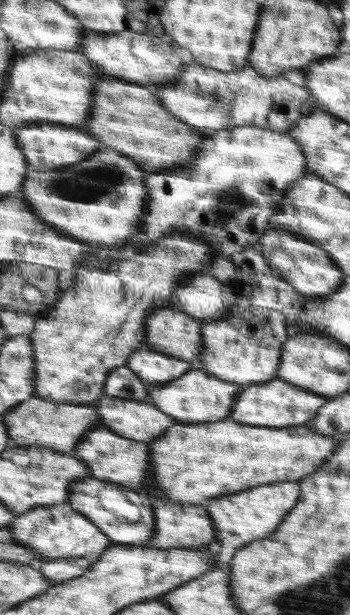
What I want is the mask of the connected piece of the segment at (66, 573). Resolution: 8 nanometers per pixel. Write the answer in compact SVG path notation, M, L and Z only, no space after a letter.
M86 556L72 559L51 559L46 560L41 566L41 573L53 582L54 585L71 578L81 577L96 564L98 556Z

